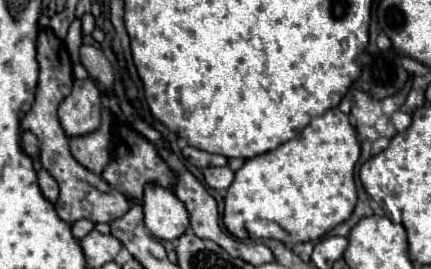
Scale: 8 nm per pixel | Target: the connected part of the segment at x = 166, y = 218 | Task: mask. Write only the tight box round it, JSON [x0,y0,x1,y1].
[143,184,189,240]

